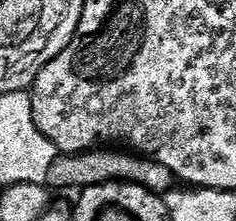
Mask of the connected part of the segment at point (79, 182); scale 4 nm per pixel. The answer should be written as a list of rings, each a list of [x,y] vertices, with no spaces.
[[[96,148],[87,150],[84,154],[65,154],[56,158],[49,168],[46,185],[51,188],[56,186],[59,190],[78,191],[89,186],[104,186],[107,182],[130,182],[132,186],[143,186],[160,196],[166,195],[177,186],[175,174],[169,172],[169,168],[138,153],[124,152],[119,148]]]

